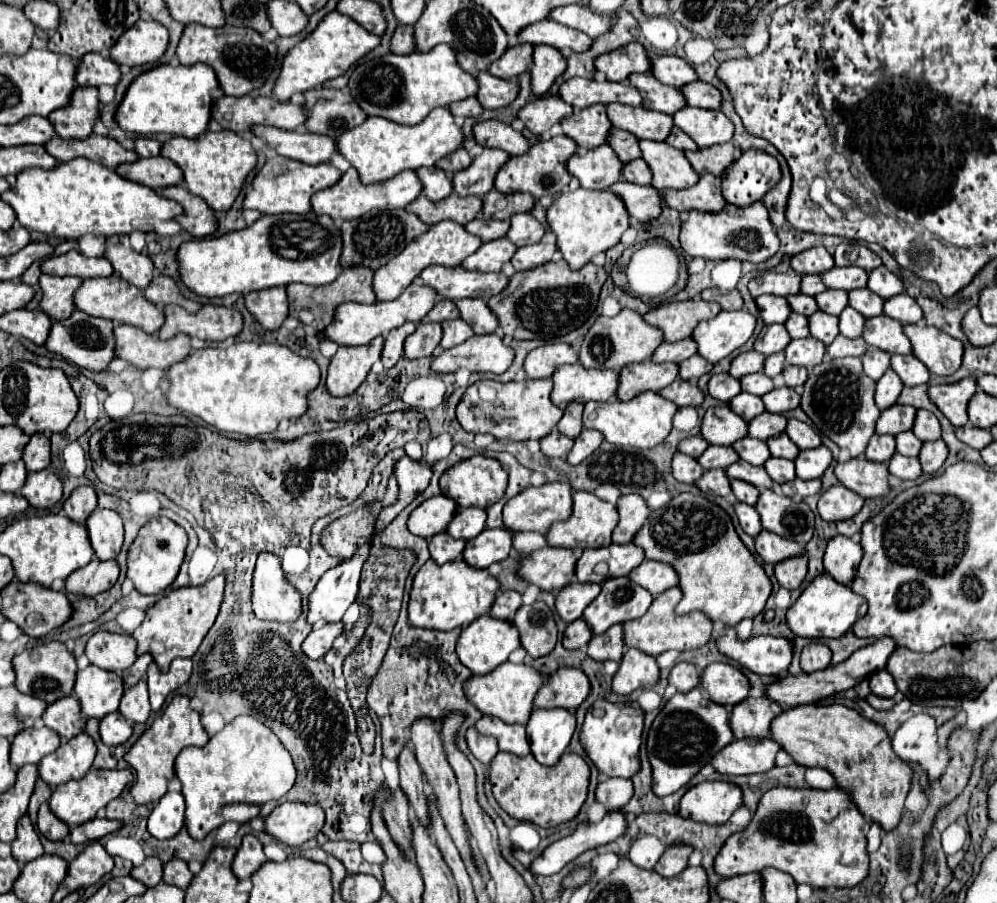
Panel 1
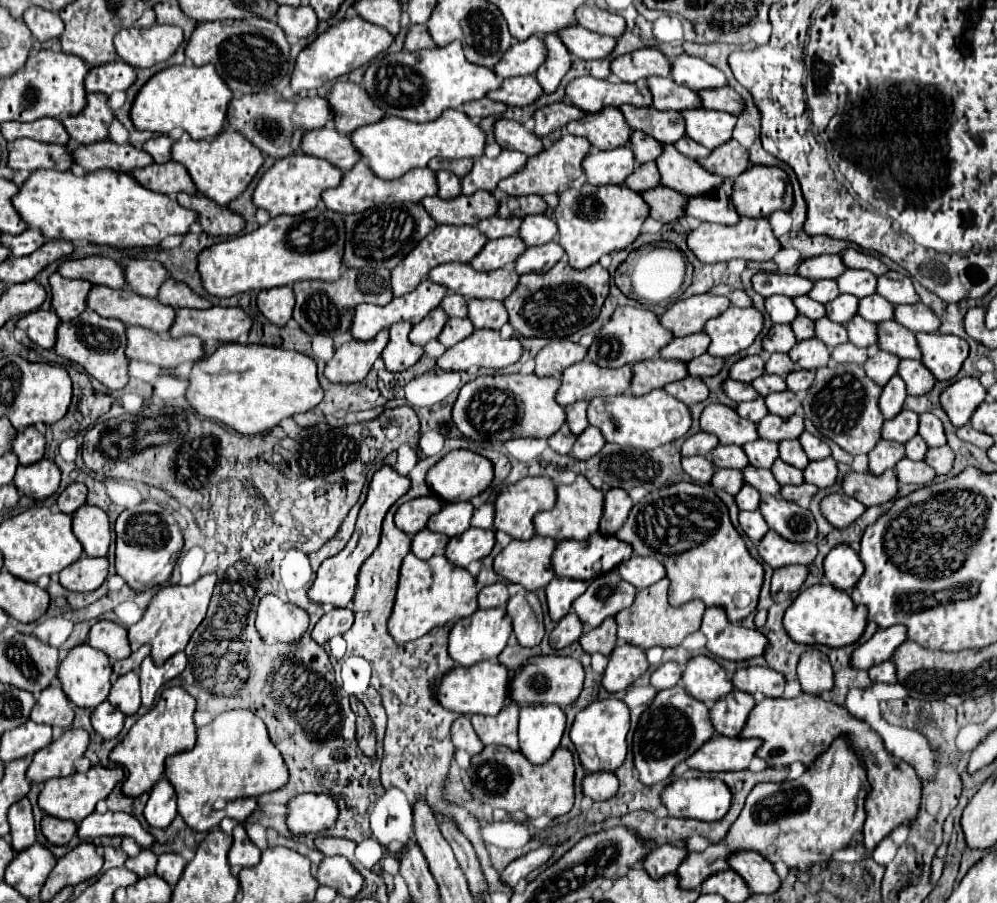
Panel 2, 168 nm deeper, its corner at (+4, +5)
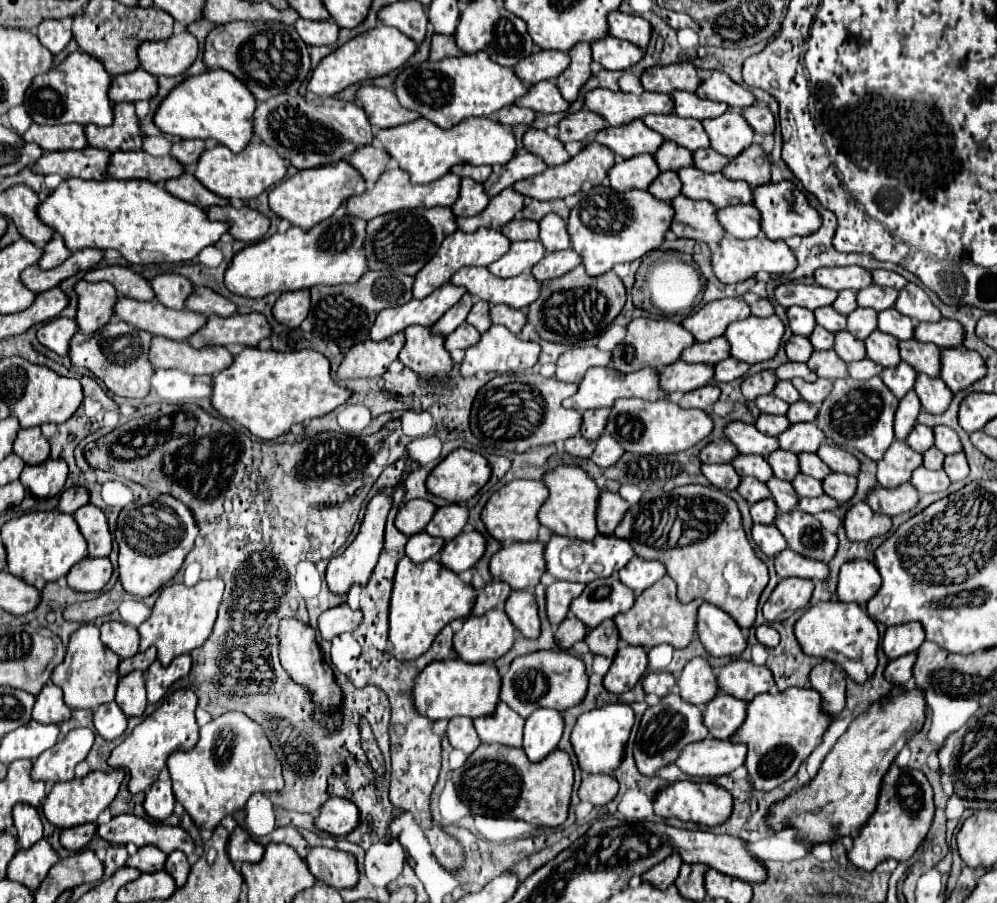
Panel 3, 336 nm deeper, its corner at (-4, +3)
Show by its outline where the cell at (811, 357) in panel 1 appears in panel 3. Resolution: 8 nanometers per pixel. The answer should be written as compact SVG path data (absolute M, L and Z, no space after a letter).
M833 349L831 351L815 351L811 355L811 359L807 361L807 367L825 379L847 377L847 365L843 363L843 359L839 359L839 355Z

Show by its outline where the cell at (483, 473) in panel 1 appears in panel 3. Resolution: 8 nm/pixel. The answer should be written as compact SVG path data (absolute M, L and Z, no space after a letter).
M463 447L453 449L427 477L427 491L449 503L471 499L491 477L487 459Z

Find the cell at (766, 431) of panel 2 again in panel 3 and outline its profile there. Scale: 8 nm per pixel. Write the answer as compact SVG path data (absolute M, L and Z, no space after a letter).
M795 423L779 437L781 449L791 453L817 453L817 449L825 443L823 431L815 423Z

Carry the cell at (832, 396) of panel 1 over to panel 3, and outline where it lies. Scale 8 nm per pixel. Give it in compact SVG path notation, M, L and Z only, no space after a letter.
M851 377L837 379L831 395L825 399L815 423L831 439L831 443L843 449L857 449L873 461L879 461L887 447L895 441L893 435L893 415L897 411L899 399L887 391L881 377L869 381L855 381Z

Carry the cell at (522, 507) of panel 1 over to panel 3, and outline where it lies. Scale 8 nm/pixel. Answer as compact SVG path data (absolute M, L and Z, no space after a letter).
M517 479L517 481L509 481L507 485L503 485L499 491L495 491L489 501L485 503L483 511L481 511L481 521L487 527L487 533L497 539L499 543L503 541L535 541L537 539L537 531L539 531L539 521L537 521L537 511L541 509L541 505L545 503L545 499L549 497L547 487L543 485L543 481L529 481L529 479Z

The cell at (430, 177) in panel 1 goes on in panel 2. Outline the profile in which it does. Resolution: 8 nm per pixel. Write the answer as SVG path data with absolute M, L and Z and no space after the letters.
M437 171L437 181L439 181L439 193L437 197L441 199L451 199L461 193L461 181L455 177L451 171Z

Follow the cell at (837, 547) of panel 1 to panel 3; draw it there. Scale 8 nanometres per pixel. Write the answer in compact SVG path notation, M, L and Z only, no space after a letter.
M855 559L841 567L837 585L839 601L865 605L869 599L875 597L875 591L879 591L879 587L881 575L871 561Z

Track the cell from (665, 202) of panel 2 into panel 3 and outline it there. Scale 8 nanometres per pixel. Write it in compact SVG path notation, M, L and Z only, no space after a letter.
M679 195L671 201L671 205L675 209L671 231L677 237L703 241L711 247L717 247L719 239L725 237L725 231L721 229L719 221L717 221L713 203L693 201L685 195Z

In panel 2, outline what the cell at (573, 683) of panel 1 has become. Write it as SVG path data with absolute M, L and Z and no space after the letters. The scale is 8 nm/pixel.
M547 655L547 657L533 657L529 659L523 669L513 671L511 677L511 689L509 695L513 701L519 705L529 705L529 703L555 703L559 707L567 707L573 703L583 689L583 665L581 661L573 657L561 657L561 655Z

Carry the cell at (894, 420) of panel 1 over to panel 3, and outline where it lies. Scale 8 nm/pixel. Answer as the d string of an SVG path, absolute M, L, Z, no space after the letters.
M915 425L913 433L907 437L907 445L911 445L915 451L923 453L927 449L933 447L933 429L925 427L925 425Z

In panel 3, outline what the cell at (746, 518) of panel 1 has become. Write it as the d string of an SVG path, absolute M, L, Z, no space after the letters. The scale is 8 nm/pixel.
M755 523L753 525L753 541L767 557L775 557L775 555L779 555L779 551L787 549L787 541L783 539L783 535L779 533L779 529L775 525Z

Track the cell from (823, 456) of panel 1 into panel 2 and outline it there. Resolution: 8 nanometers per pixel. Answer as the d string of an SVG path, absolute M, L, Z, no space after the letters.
M827 457L823 461L809 461L809 465L803 469L803 479L817 487L833 485L835 477L837 477L837 463L833 457Z

